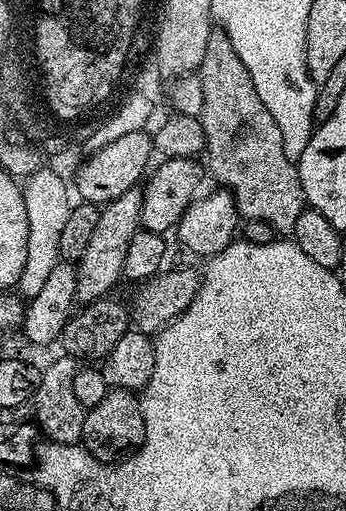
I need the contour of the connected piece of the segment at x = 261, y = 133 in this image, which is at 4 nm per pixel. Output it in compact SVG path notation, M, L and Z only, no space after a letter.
M211 30L208 49L204 49L204 61L198 66L196 77L200 81L200 89L204 89L204 109L200 118L206 138L204 155L210 158L209 174L211 171L222 182L219 184L229 191L243 220L255 219L258 223L267 223L274 231L293 232L296 219L308 207L295 160L288 157L284 137L280 137L280 125L276 125L272 113L264 109L264 101L260 101L256 85L252 85L252 77L248 77L244 61L236 57L236 49L232 49L232 41L225 31Z

